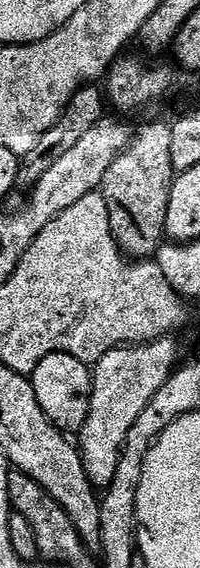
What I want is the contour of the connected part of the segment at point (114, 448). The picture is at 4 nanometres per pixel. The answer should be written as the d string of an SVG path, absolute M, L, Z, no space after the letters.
M164 338L151 340L148 344L114 348L94 364L89 414L77 433L77 447L83 456L85 474L89 474L95 489L105 490L111 485L121 462L123 443L129 438L129 430L133 430L133 422L141 418L145 406L153 402L153 394L157 394L176 371L180 363L179 348L173 341Z

